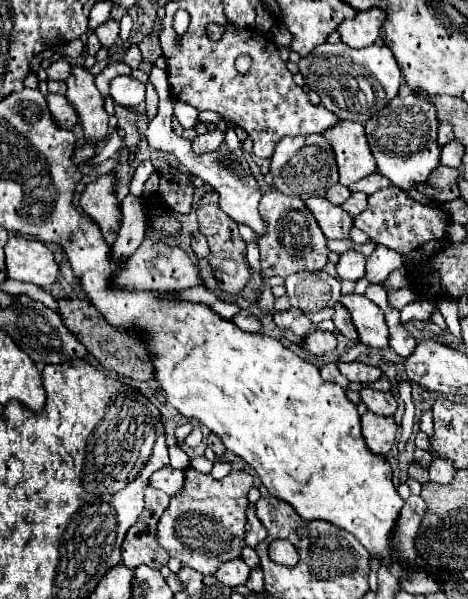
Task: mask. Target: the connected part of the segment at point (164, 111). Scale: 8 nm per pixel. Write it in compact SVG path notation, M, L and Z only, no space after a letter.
M155 65L152 66L151 73L149 75L149 81L153 84L160 98L160 104L158 104L158 114L152 118L148 130L146 130L146 138L150 142L152 148L160 148L160 150L166 150L166 152L172 152L176 154L176 158L180 160L180 164L196 178L200 178L202 182L206 182L208 186L212 186L218 194L220 194L220 206L222 210L236 222L236 224L244 224L248 228L252 228L258 236L264 236L266 234L266 222L264 218L260 216L258 212L258 204L260 204L260 198L262 198L262 192L260 192L260 186L256 182L256 178L252 176L250 172L250 166L244 158L244 152L242 152L242 144L234 132L234 128L228 128L226 130L226 138L222 142L222 146L214 152L208 152L208 154L194 154L192 150L192 144L188 138L182 138L182 136L176 136L172 132L172 106L174 106L174 98L170 94L170 85L167 80L167 74L163 70L160 70Z

